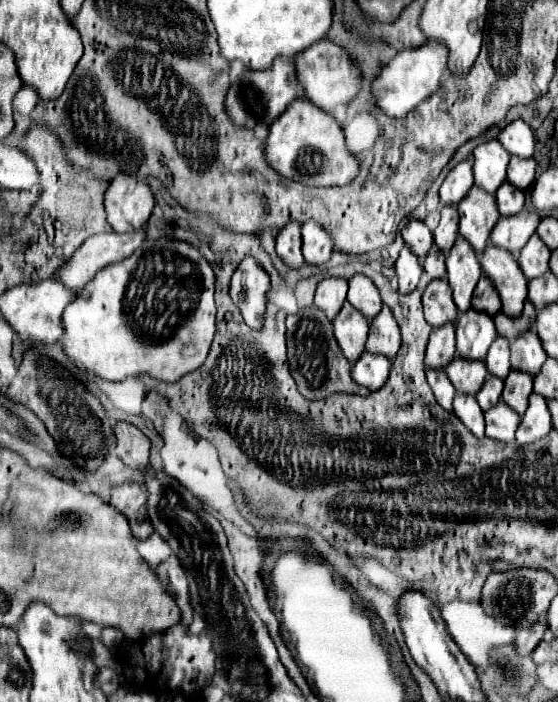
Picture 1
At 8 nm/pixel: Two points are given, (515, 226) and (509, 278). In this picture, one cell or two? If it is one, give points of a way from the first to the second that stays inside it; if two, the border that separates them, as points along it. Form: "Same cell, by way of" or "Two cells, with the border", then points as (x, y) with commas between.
Two cells, with the border (490, 242), (497, 247), (501, 247), (501, 249), (506, 249), (516, 258)

